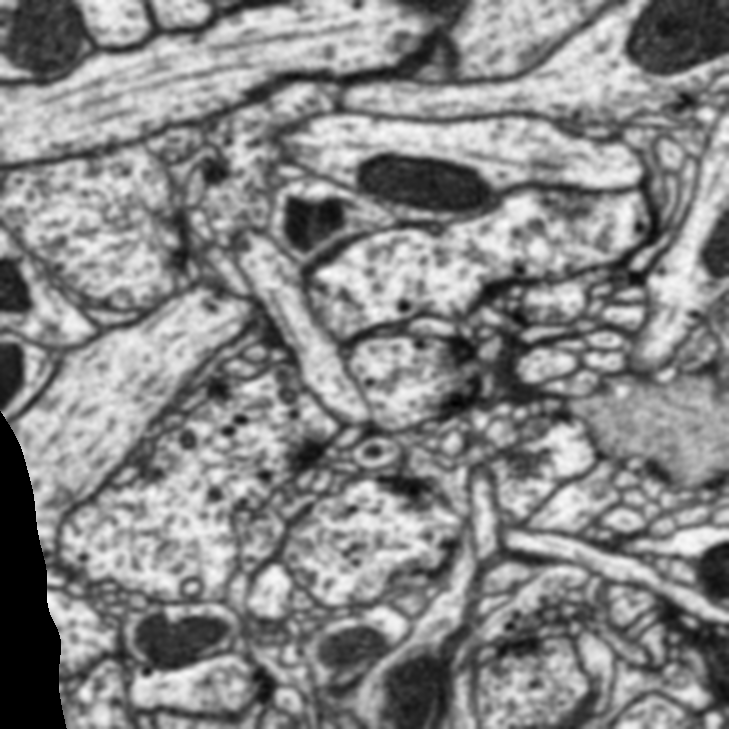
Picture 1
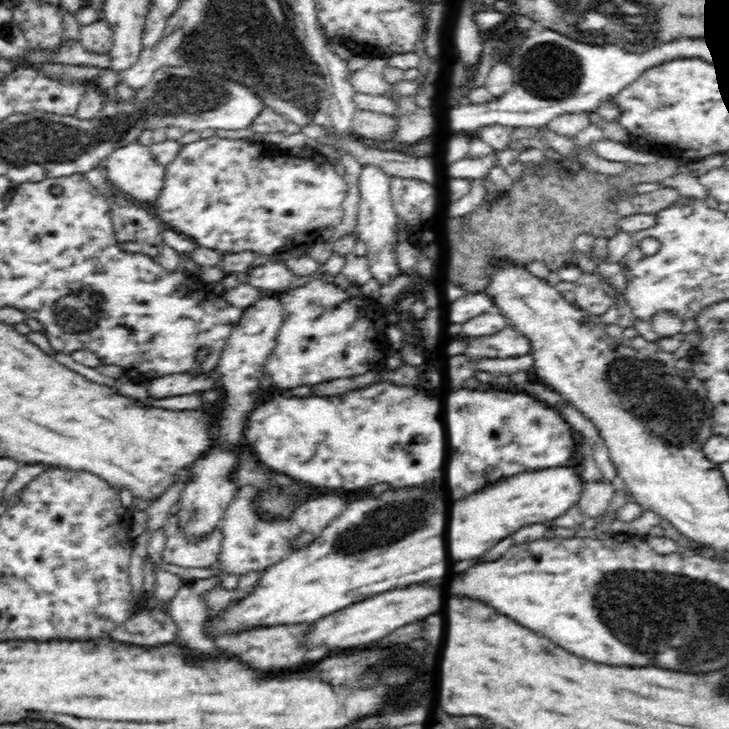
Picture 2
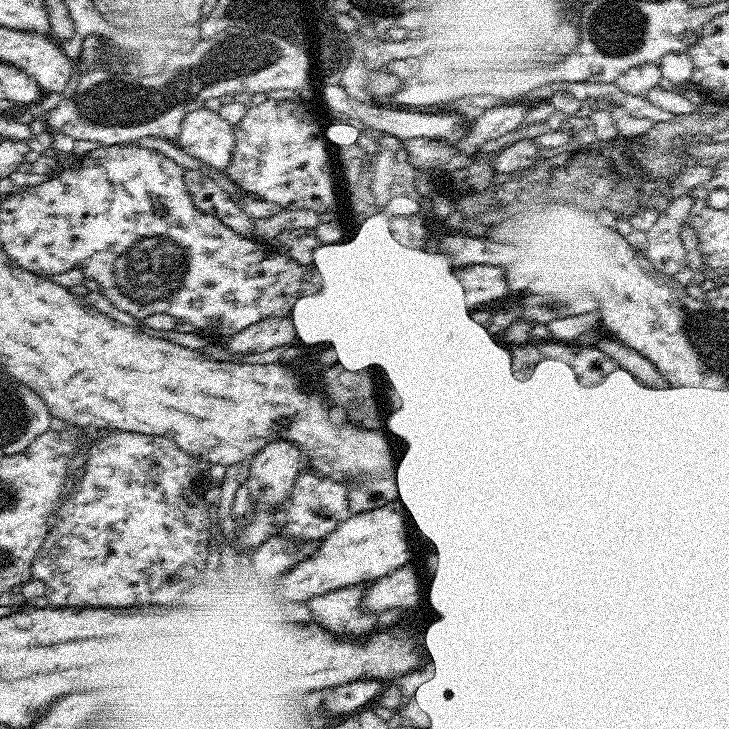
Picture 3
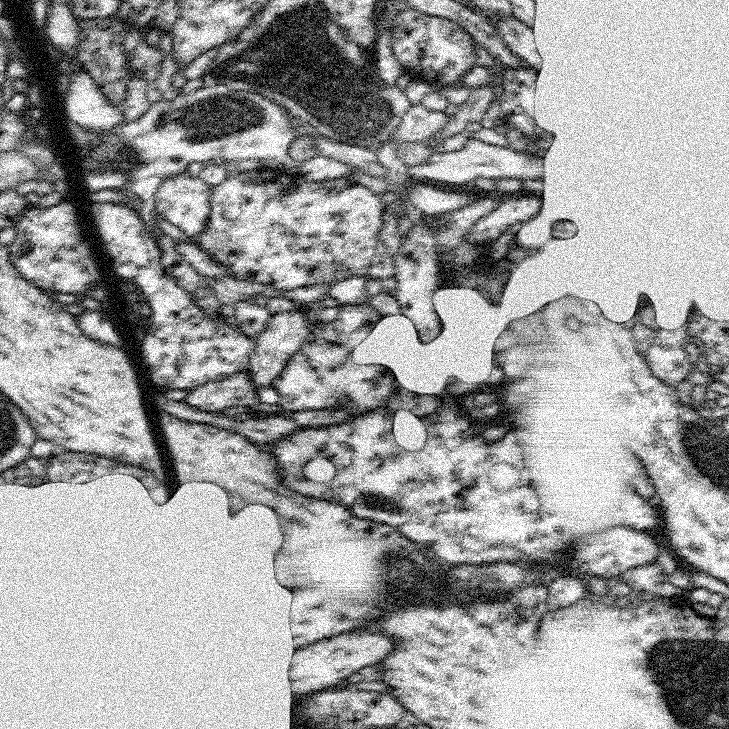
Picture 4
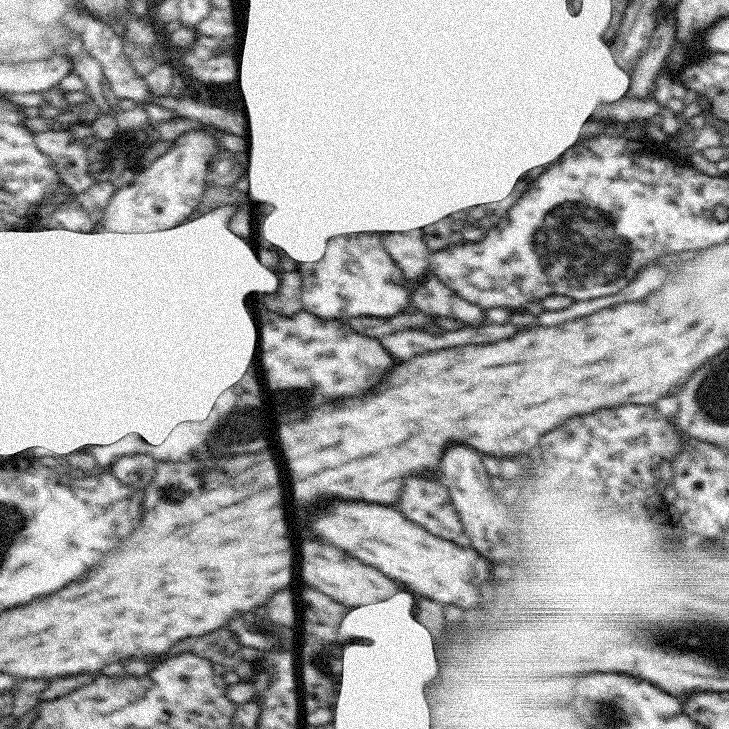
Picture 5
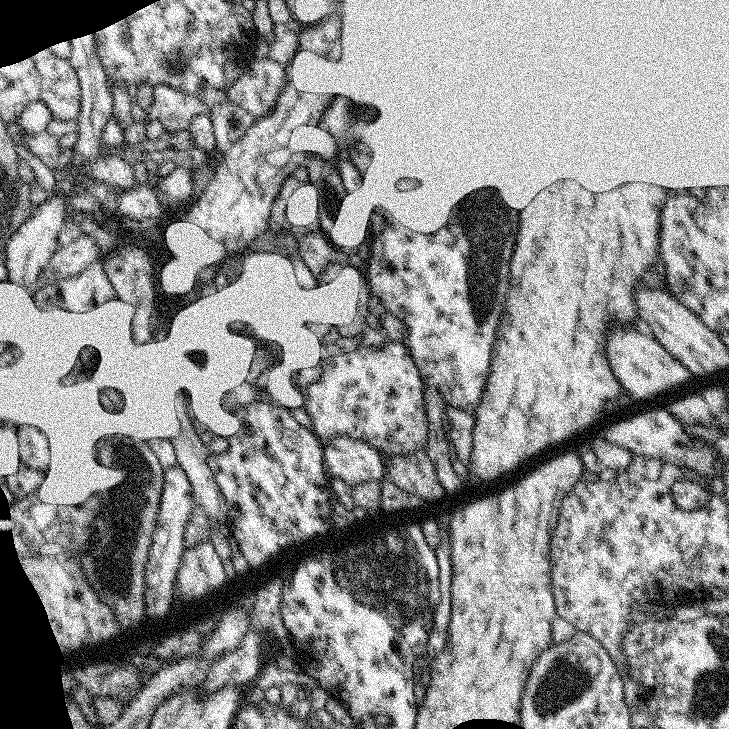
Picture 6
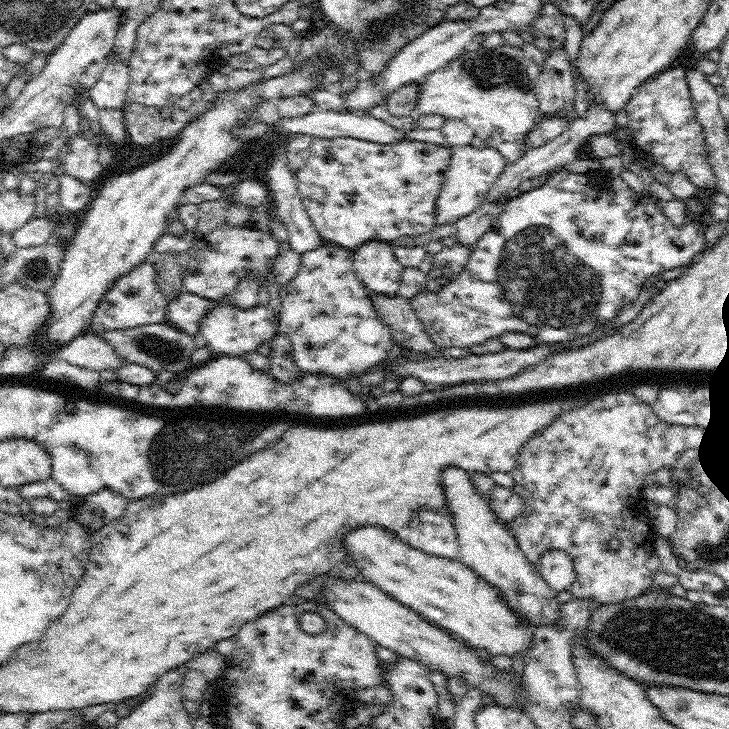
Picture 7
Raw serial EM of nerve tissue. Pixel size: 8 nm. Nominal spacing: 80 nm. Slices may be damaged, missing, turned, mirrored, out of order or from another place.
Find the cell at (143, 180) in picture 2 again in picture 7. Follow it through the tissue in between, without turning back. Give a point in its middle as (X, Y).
(471, 171)

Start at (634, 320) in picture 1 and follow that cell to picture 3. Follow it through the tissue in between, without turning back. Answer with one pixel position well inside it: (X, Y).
(540, 309)

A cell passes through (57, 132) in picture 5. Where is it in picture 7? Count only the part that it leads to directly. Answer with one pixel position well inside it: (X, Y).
(11, 211)

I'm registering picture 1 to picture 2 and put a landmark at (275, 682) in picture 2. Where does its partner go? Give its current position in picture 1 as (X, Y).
(274, 56)

